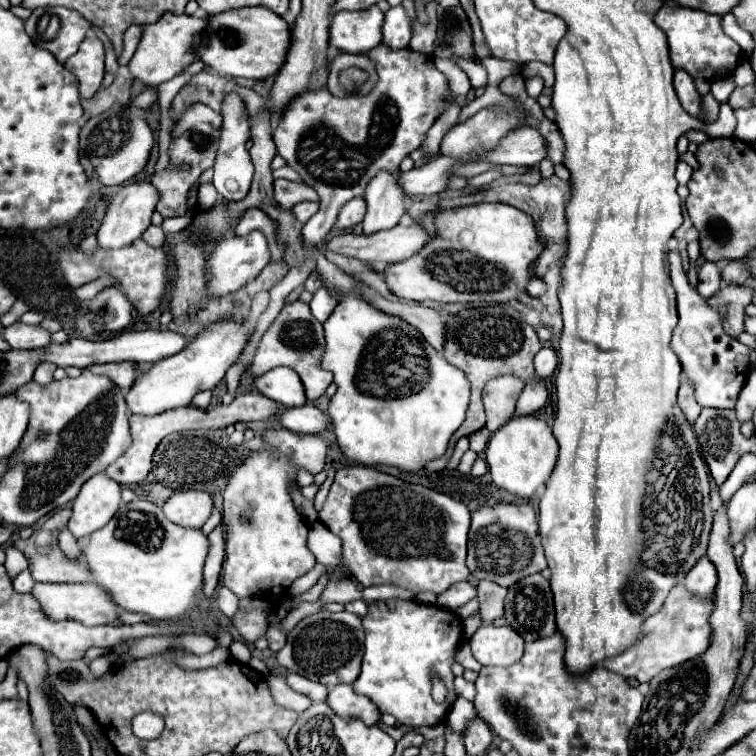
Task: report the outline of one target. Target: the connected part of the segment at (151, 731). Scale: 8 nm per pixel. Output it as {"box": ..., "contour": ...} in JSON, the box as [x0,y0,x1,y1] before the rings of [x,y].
{"box":[132,711,164,740],"contour":[[[142,711],[132,719],[132,729],[134,735],[144,740],[158,738],[164,729],[164,717],[152,713],[152,711]]]}

